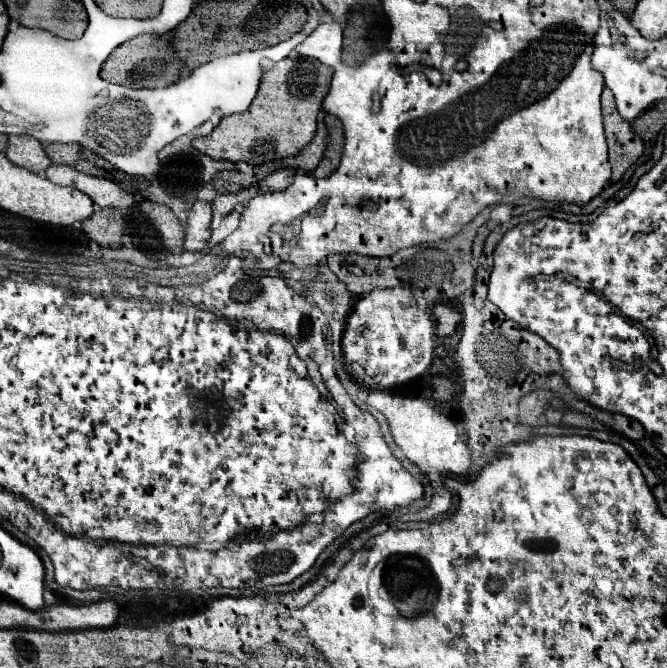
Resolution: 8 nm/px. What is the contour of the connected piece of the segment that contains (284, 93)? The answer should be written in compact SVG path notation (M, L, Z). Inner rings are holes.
M284 58L280 62L262 62L264 76L260 80L258 94L250 108L240 114L222 118L222 122L204 138L192 140L192 146L214 158L228 162L264 164L298 154L316 132L316 114L322 108L322 100L328 94L332 68L310 58Z

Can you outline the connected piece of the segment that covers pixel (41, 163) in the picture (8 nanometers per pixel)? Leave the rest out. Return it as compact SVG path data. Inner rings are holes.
M10 136L6 156L12 164L26 168L34 174L44 174L50 164L42 144L32 136Z

